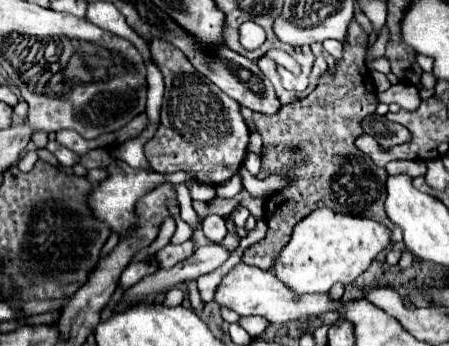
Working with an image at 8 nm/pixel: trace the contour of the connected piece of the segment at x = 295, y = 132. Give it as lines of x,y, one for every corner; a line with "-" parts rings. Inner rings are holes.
351,21
345,55
337,63
337,73
333,83
327,83
331,79
325,73
321,77
319,87
309,97
283,105
283,109
279,109
275,117
241,109
241,115
249,125
249,129
253,127
263,137
265,157
261,161
261,171
281,173
281,169
287,163
299,165
301,159
305,159
305,165
295,167
289,173
281,173
281,175
291,175
295,181
287,189
267,197
265,221
269,225
269,231
263,241
243,251
243,261
247,265
259,267
263,271
271,271
279,251
291,239
295,223
323,205
337,209
339,213
371,217
391,229
393,243
399,243
403,239
401,229
387,219
383,209
383,201
385,201
383,185
387,181
387,171
383,167
373,165
373,161
369,161
365,153
359,153
359,149
355,149
355,139
361,135
363,119
375,113
375,107
379,103
369,69
365,67
367,39
369,39
369,33
363,31
363,27
357,21
-
295,145
301,149
297,153
291,153
291,147

